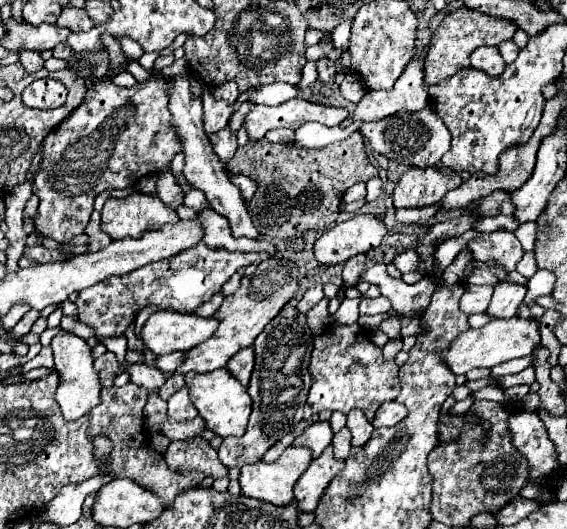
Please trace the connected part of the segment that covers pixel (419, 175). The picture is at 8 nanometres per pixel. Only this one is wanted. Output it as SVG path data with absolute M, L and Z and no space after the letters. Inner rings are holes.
M409 168L407 172L401 174L399 182L393 188L393 204L395 208L421 208L421 206L429 206L439 202L449 190L455 190L461 184L461 174L459 172L451 172L451 174L443 174L437 168Z

